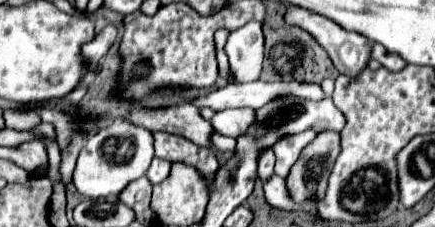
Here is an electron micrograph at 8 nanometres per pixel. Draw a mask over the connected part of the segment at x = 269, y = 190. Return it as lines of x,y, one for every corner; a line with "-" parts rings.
269,177
263,185
265,189
265,199
273,205
273,207
279,207
279,209
291,209
291,211
297,211
297,205
291,201
289,193
287,193
287,187
285,187
285,179
283,177

